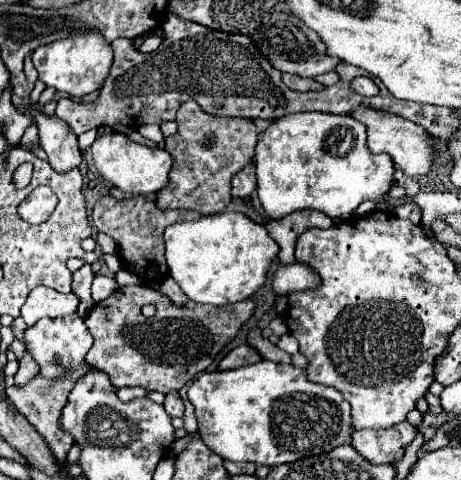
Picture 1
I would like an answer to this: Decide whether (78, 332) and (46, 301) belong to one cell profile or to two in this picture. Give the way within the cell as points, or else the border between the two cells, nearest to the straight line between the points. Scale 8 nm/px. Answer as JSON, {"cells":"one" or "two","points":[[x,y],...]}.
{"cells":"two","points":[[28,327],[32,326],[33,324],[35,324],[35,322],[37,322],[37,320],[43,319],[44,317],[63,317],[79,312]]}

